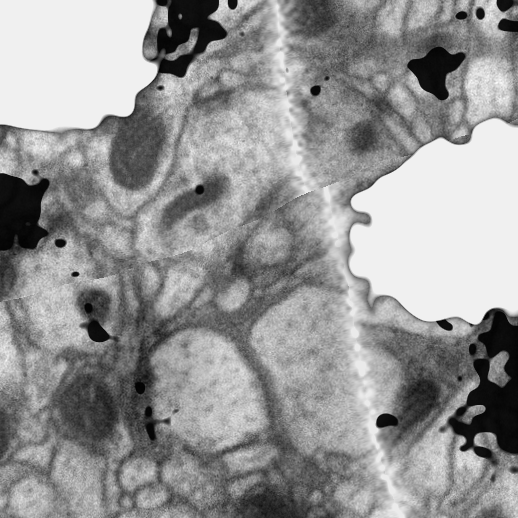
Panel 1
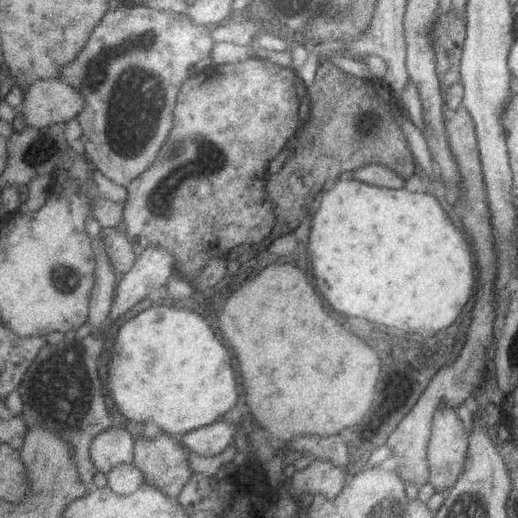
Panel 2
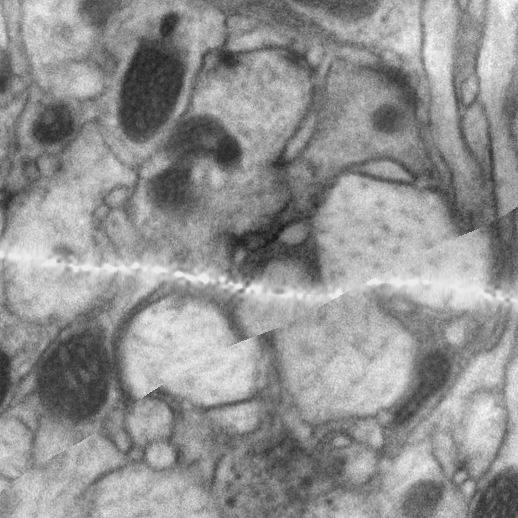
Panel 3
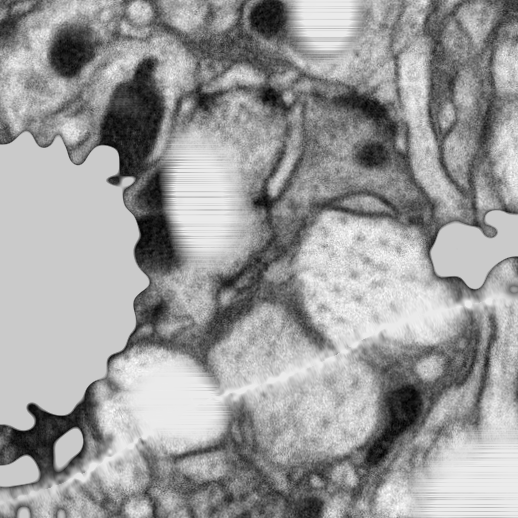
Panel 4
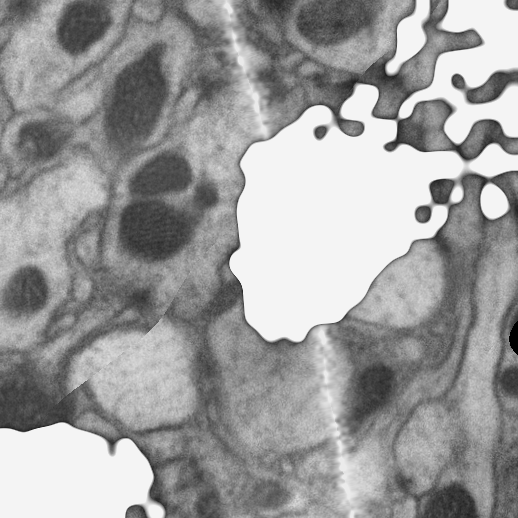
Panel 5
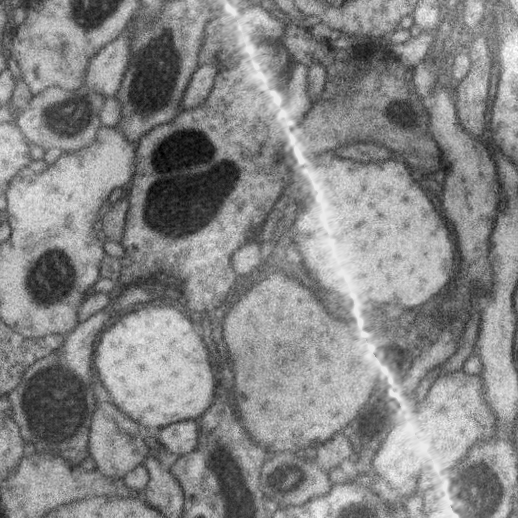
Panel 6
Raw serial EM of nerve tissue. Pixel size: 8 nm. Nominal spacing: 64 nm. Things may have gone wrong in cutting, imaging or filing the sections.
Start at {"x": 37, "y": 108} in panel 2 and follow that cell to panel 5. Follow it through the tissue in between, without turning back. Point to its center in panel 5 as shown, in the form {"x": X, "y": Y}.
{"x": 83, "y": 97}

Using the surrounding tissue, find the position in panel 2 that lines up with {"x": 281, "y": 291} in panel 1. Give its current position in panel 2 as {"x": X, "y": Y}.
{"x": 256, "y": 269}

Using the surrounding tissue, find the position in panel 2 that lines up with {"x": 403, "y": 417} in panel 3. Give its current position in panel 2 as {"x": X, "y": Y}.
{"x": 365, "y": 435}

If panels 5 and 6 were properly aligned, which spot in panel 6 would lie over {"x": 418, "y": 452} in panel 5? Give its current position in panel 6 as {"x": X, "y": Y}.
{"x": 437, "y": 428}

